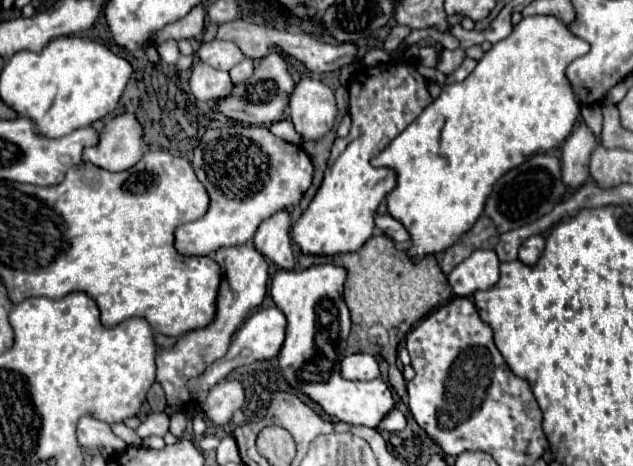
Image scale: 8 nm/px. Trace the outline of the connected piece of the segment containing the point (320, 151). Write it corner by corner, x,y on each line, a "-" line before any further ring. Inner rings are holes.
329,133
329,135
325,135
321,141
307,141
307,143
305,143
305,147
303,147
303,149
305,149
305,153
311,157
313,167
315,167
313,185
309,187
309,191
305,193
305,197
303,197
301,205
299,205
303,211
307,209
307,205
311,203
311,199
313,199
315,191
319,189
319,185
321,185
321,181
323,181
323,173
325,173
325,169
327,169
327,159
329,159
329,151
331,151
333,139
335,139
335,133

